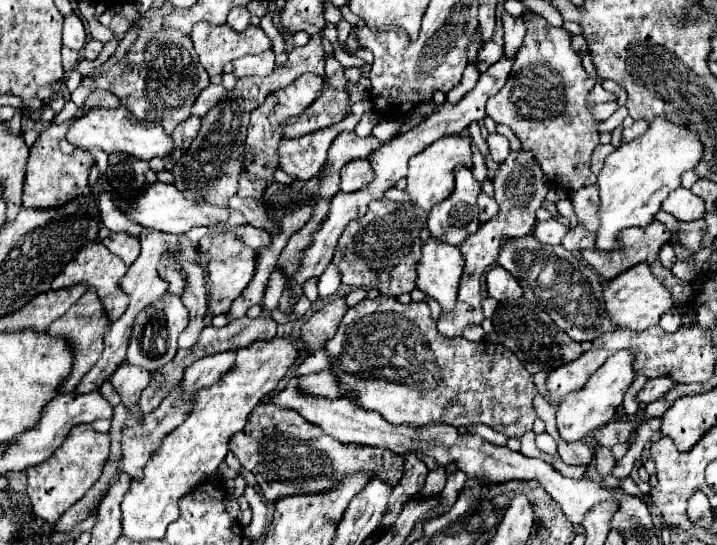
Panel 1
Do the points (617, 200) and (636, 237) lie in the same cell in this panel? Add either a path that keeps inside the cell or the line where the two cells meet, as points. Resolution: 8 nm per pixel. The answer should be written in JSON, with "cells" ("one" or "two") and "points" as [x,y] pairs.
{"cells":"two","points":[[595,249],[606,252],[619,250],[619,247],[621,247],[621,242],[618,240],[619,231],[627,227],[647,228],[650,222],[655,219]]}

